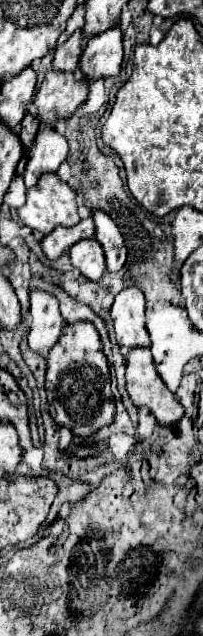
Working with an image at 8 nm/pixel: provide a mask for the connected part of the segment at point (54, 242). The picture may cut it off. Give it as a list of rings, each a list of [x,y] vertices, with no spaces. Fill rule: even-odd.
[[[92,217],[80,221],[74,227],[58,227],[58,229],[54,229],[50,235],[46,235],[42,239],[42,249],[44,249],[46,257],[50,261],[54,261],[64,251],[68,251],[70,245],[74,245],[76,241],[90,239],[90,237],[94,237],[94,219]]]

